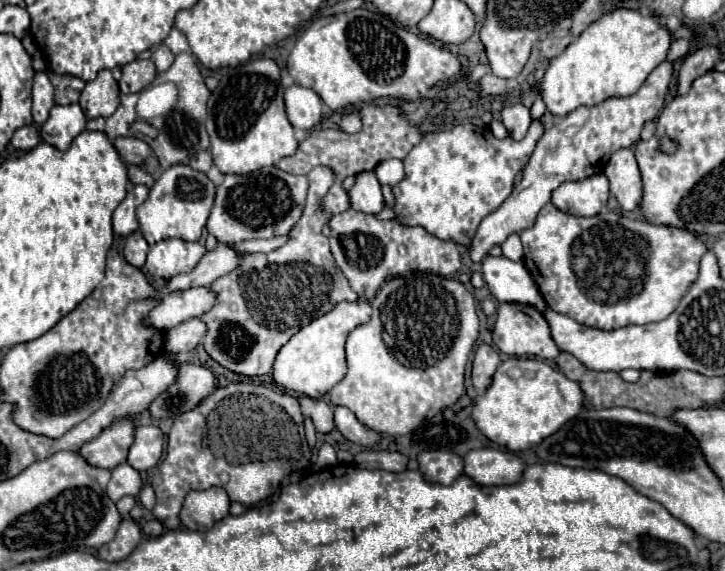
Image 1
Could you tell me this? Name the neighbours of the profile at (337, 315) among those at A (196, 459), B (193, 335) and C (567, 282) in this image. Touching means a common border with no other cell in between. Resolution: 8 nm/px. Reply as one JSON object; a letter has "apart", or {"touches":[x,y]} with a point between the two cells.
{"A":{"touches":[287,391]},"B":"apart","C":"apart"}

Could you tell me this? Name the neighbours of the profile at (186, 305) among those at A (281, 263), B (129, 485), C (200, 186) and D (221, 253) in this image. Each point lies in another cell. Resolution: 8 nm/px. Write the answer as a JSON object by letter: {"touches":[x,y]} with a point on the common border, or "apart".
{"A":{"touches":[212,303]},"B":"apart","C":"apart","D":{"touches":[184,289]}}

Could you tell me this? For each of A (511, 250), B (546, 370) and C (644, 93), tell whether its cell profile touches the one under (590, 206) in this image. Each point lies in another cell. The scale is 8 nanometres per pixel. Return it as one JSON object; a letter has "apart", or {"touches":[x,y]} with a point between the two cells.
{"A":"apart","B":"apart","C":{"touches":[572,180]}}

